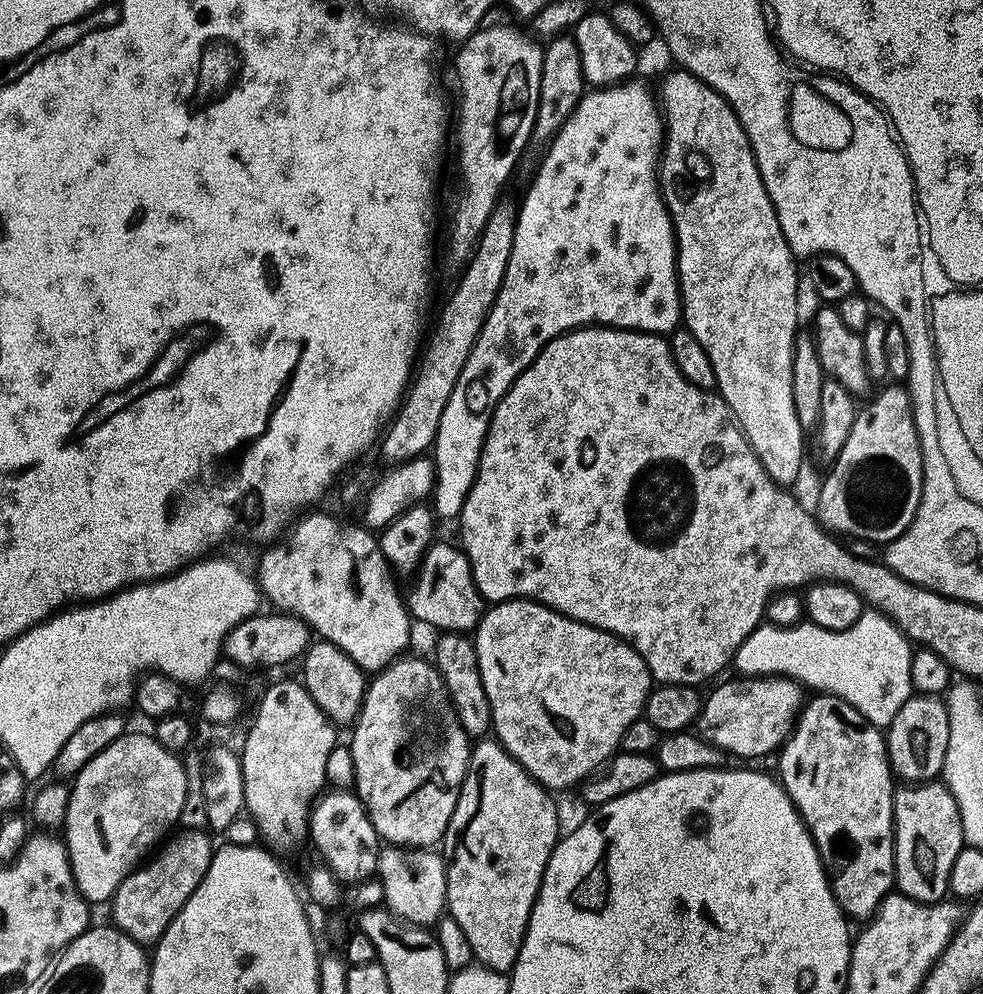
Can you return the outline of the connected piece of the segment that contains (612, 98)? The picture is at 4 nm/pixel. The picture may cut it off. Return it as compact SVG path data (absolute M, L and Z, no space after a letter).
M629 78L623 83L612 85L612 87L597 87L595 90L585 91L584 97L578 102L578 106L570 114L570 118L560 127L559 132L552 138L551 142L547 145L548 153L544 156L544 161L540 164L540 169L536 172L536 177L532 180L532 185L528 188L528 193L524 196L524 201L519 201L518 211L516 214L516 229L514 230L514 250L510 250L510 262L506 262L506 274L502 278L502 286L498 290L498 298L494 298L494 306L488 312L486 322L482 326L482 330L478 334L478 338L474 342L474 346L470 350L470 358L466 358L466 366L462 366L462 374L458 374L458 382L454 382L454 390L450 394L450 402L446 402L446 410L442 410L442 422L438 422L438 434L436 435L436 443L431 449L430 456L434 461L434 467L436 469L436 483L432 490L430 497L431 503L434 505L434 512L437 517L440 516L444 520L455 521L459 517L460 512L464 509L464 503L466 498L470 494L470 490L474 486L474 478L476 477L476 471L480 465L480 455L484 449L484 439L488 433L488 427L492 421L492 415L496 409L496 403L504 397L506 390L510 390L510 386L516 379L518 379L527 368L534 362L534 358L538 358L538 354L543 350L549 342L556 336L562 335L564 332L571 332L577 328L587 328L589 326L603 326L606 328L626 328L633 332L655 332L657 334L671 334L676 331L678 325L682 320L682 305L680 302L680 281L676 274L676 231L672 229L672 215L668 213L668 207L664 205L664 198L660 194L660 181L658 179L658 165L660 162L660 154L664 147L664 117L662 115L662 109L658 103L657 97L643 84L639 78Z

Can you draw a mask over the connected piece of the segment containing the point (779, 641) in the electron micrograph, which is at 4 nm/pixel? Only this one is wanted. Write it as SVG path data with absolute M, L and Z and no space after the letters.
M866 608L860 613L855 624L843 632L828 631L809 620L790 627L776 627L769 622L761 623L736 651L733 665L745 677L787 677L801 685L808 684L817 693L838 696L854 706L870 723L879 728L886 728L902 705L913 695L910 678L913 651L911 641L888 616L882 615L876 609Z

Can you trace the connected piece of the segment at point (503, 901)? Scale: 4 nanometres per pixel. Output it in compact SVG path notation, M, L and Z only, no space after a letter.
M480 738L471 745L470 755L468 758L468 773L464 776L464 781L460 787L458 794L458 802L454 806L454 814L448 823L448 829L444 832L442 841L443 851L446 853L446 867L448 870L448 902L446 905L447 915L454 918L454 922L458 922L458 926L462 926L466 938L470 942L470 950L473 957L479 963L488 967L490 970L511 973L512 967L516 964L518 958L518 950L524 941L526 934L526 926L530 922L530 914L532 907L536 901L536 895L540 893L542 886L542 878L546 874L546 866L550 862L550 854L556 848L556 842L562 835L560 829L560 816L556 813L556 804L552 801L553 793L549 789L542 787L528 773L525 768L512 757L506 749L504 749L500 741L495 738Z

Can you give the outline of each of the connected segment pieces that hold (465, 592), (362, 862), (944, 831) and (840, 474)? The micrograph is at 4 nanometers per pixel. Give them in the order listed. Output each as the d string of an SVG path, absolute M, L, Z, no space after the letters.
M434 542L424 553L414 579L412 589L406 592L406 607L413 621L421 620L432 628L440 628L436 630L441 633L468 634L479 624L486 611L486 601L474 582L472 567L463 547Z
M328 790L313 803L308 819L310 843L320 851L326 867L344 886L355 886L377 875L382 841L364 809L364 803L352 790Z
M939 779L900 787L892 797L892 821L896 827L895 887L923 904L939 904L949 895L954 860L966 847L958 804Z
M892 384L857 411L850 438L831 464L814 507L821 525L829 533L872 540L877 546L898 539L912 525L924 493L924 459L907 387Z

